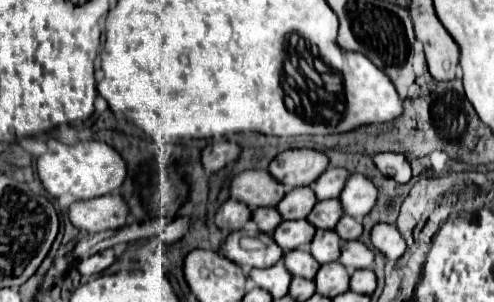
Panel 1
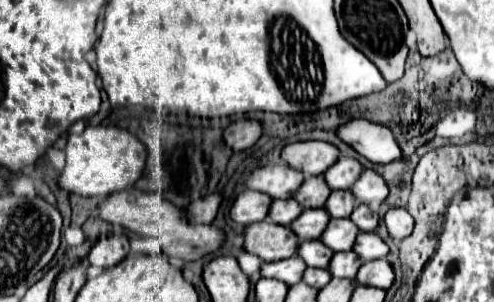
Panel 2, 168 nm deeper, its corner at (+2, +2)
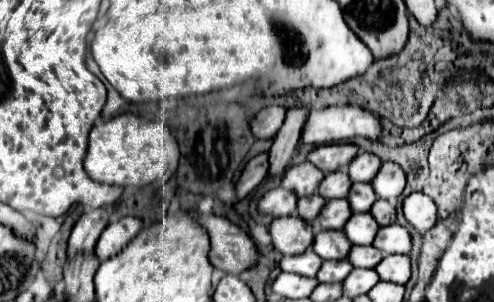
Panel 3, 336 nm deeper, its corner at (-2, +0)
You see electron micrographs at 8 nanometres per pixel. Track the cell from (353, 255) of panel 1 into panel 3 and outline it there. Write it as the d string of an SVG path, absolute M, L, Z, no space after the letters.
M398 224L384 226L378 230L372 246L378 248L384 256L408 254L410 252L410 234L404 226L398 226Z

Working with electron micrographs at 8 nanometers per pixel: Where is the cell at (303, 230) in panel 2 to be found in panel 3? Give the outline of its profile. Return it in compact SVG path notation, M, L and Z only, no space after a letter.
M328 200L322 208L322 212L316 218L316 224L322 230L340 230L344 226L344 222L348 222L348 218L352 216L352 212L348 210L348 200Z

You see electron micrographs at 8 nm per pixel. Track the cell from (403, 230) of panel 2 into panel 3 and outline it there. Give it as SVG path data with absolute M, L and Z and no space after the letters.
M416 192L404 198L402 210L408 224L412 224L420 234L428 232L436 224L436 204L426 194Z

